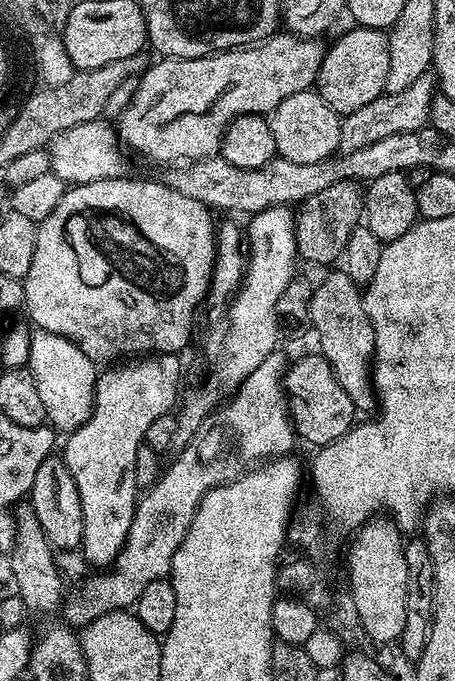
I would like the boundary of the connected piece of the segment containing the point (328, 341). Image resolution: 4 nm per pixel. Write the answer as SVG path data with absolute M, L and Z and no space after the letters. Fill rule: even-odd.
M328 270L321 284L312 289L310 298L310 324L316 328L316 340L320 343L319 355L330 362L338 386L346 390L350 402L357 413L372 414L377 411L376 382L372 379L372 370L376 363L376 343L374 326L370 314L366 314L364 293L361 285L356 284L343 270ZM368 412L368 413L364 413Z

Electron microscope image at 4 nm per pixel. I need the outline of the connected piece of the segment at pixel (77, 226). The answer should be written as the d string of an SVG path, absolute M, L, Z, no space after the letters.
M128 179L99 180L71 185L65 191L62 202L54 206L48 217L39 221L34 242L34 258L31 259L30 270L22 281L24 285L22 308L23 311L28 311L33 325L42 330L50 330L50 334L62 334L62 338L74 342L74 346L78 346L78 350L82 350L82 354L86 354L86 358L90 358L97 366L104 366L121 358L136 358L141 354L183 353L183 348L187 346L188 339L192 336L192 323L196 320L196 311L199 310L204 295L207 297L212 287L212 268L216 264L218 224L217 221L212 221L213 209L194 198L183 196L171 183L159 184L156 180Z

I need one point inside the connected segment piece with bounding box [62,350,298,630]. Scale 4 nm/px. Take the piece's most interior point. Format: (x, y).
(254, 425)

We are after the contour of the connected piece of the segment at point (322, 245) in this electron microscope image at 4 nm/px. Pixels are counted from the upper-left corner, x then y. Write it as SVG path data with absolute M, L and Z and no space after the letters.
M347 180L346 182L334 182L334 186L326 186L326 190L322 190L319 192L319 194L310 194L310 198L306 198L305 200L301 200L298 207L295 209L294 212L294 219L296 222L296 254L297 257L301 261L309 260L312 264L328 264L324 266L332 266L335 264L332 264L341 259L344 255L344 247L346 246L346 242L350 238L350 234L354 229L358 227L358 225L361 223L362 217L364 215L364 193L362 191L361 185L359 183Z

